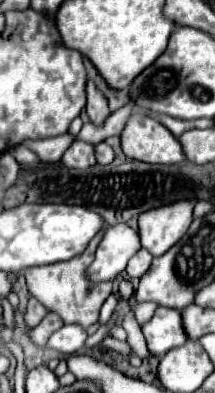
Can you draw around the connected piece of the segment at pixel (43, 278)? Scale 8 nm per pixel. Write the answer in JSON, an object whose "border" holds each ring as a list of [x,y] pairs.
{"border":[[[101,236],[89,244],[89,248],[83,252],[83,256],[75,256],[69,262],[57,262],[57,264],[47,264],[47,266],[35,266],[23,272],[29,288],[29,296],[37,298],[49,312],[55,312],[61,316],[65,324],[79,324],[83,330],[93,326],[99,316],[101,304],[107,300],[111,294],[111,284],[89,284],[85,280],[85,268],[93,262],[93,252],[97,244],[101,242]]]}

